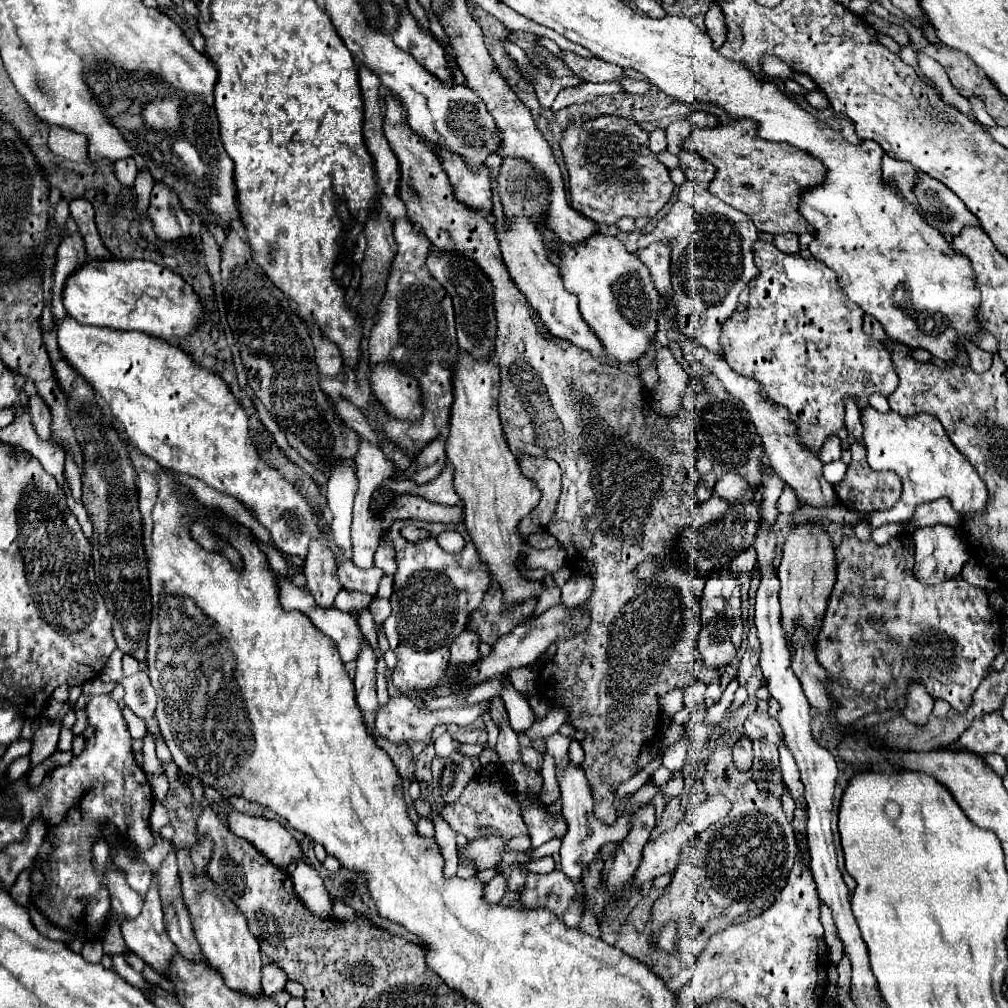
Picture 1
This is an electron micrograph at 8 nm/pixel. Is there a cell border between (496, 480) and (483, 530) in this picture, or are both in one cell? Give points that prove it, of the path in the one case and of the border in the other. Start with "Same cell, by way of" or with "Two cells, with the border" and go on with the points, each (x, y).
Same cell, by way of (490, 485)

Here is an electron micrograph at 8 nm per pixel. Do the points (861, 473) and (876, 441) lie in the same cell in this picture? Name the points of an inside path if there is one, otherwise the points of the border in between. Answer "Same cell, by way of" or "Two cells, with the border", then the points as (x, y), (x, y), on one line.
Two cells, with the border (862, 444), (867, 451), (868, 465), (879, 472), (894, 472), (900, 478), (902, 488), (900, 500), (892, 509), (872, 513), (868, 518)

